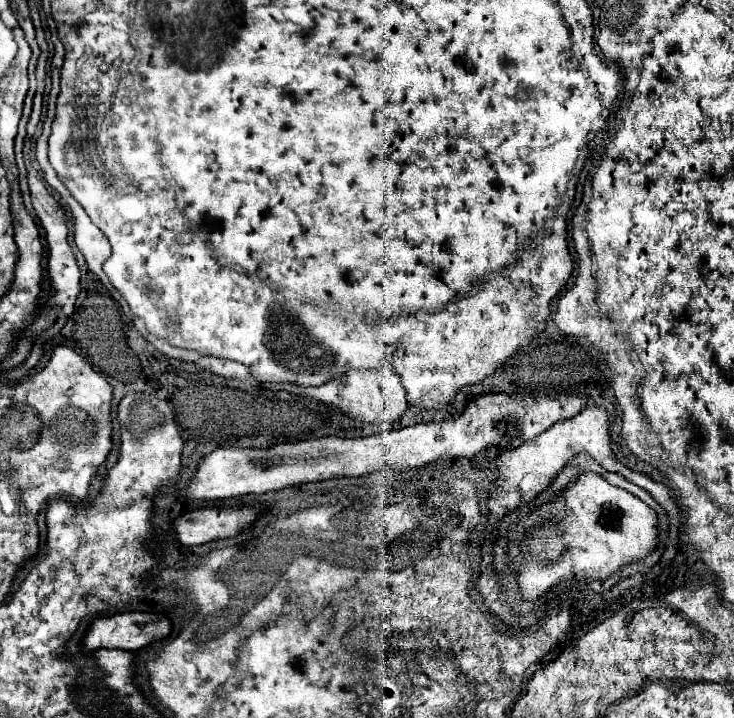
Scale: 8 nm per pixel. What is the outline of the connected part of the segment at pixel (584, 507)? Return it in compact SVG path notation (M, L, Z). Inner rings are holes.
M573 479L553 503L541 507L539 515L545 517L545 511L549 511L549 517L557 519L561 539L569 551L561 563L549 567L537 567L531 559L523 561L521 555L511 557L507 553L507 565L513 573L517 573L517 585L523 601L535 601L563 581L607 579L621 567L645 559L659 543L657 513L635 495L609 485L605 479Z

